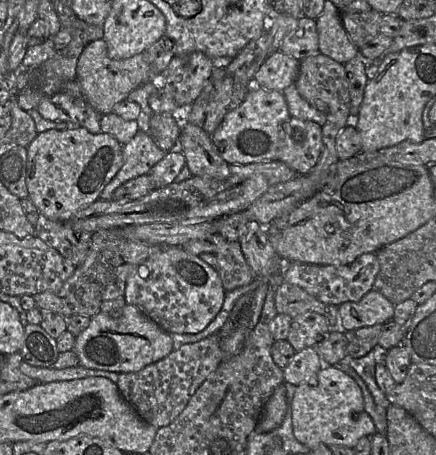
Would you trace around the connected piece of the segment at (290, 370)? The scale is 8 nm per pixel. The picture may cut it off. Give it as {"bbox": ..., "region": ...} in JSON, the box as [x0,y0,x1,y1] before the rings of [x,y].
{"bbox":[283,347,322,386],"region":[[[307,347],[294,354],[288,365],[283,368],[284,380],[295,386],[316,385],[316,377],[322,368],[321,359],[315,347]]]}

